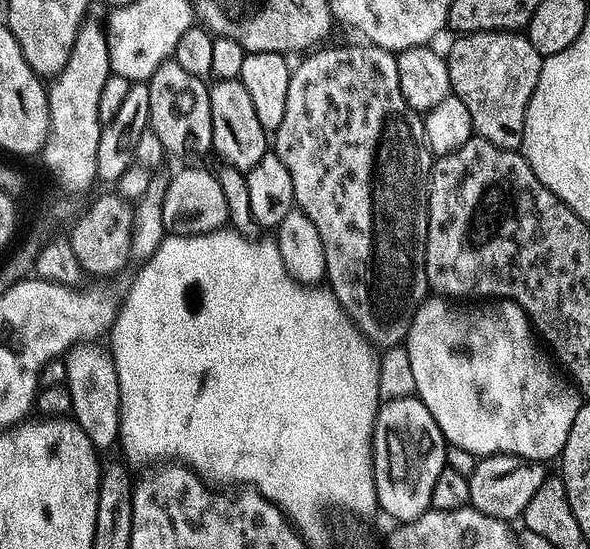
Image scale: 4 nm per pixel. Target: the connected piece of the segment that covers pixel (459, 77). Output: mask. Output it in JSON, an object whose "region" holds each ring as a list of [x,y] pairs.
{"region":[[[482,32],[466,34],[456,40],[458,42],[447,53],[452,93],[456,101],[465,105],[474,131],[485,132],[481,130],[500,124],[509,93],[528,76],[533,65],[533,69],[538,65],[539,55],[521,32]]]}

